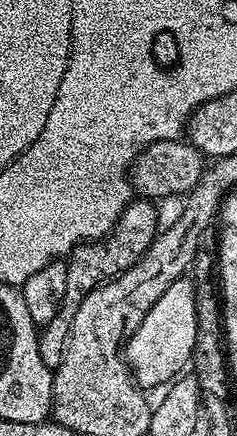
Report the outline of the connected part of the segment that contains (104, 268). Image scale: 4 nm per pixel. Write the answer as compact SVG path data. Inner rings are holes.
M150 199L128 201L122 215L117 219L106 237L76 245L71 250L66 258L65 299L59 304L59 310L55 317L49 319L47 325L42 326L39 334L41 363L45 363L45 367L49 367L53 371L61 363L63 352L67 346L67 336L73 323L73 315L77 315L79 305L85 299L85 295L103 284L104 281L110 281L111 278L119 276L129 267L133 267L145 255L145 251L153 243L156 234L161 229L159 213L155 207L157 207L156 202Z

